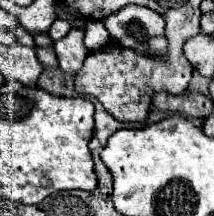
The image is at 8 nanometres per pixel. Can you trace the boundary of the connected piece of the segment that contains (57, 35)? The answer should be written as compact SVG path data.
M57 19L57 21L51 25L51 29L49 29L49 37L51 37L53 41L59 41L61 37L65 37L65 35L69 33L69 29L71 29L71 25L69 25L67 21Z

